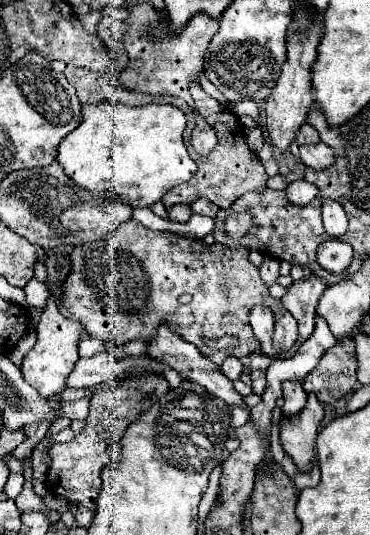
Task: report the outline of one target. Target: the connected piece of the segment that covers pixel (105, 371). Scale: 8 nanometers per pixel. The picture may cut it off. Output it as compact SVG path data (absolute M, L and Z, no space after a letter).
M98 353L90 359L78 359L76 361L76 377L70 377L66 387L68 389L84 389L84 387L94 387L100 385L108 379L120 379L124 373L130 371L152 371L156 375L162 375L172 389L180 385L180 375L166 363L156 361L152 357L124 357L122 361L114 361L112 353Z

